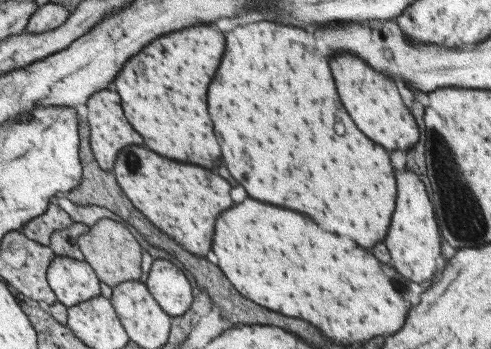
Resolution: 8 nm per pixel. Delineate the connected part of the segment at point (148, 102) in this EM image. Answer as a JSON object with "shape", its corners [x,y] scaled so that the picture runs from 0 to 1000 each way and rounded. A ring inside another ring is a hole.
{"shape":[[[405,72],[332,100],[303,123],[287,158],[269,158],[263,181],[255,178],[246,215],[230,226],[230,244],[246,272],[246,295],[255,295],[263,352],[295,387],[295,421],[340,456],[409,473],[418,484],[450,473],[450,433],[430,375],[418,284],[422,244],[430,238],[450,158],[454,100],[438,72]]]}

